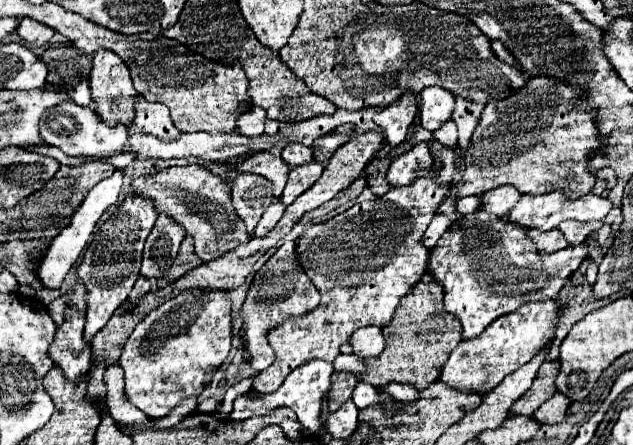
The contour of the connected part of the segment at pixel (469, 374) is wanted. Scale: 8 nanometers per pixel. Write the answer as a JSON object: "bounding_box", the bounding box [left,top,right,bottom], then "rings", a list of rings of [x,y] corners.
{"bounding_box":[440,301,558,391],"rings":[[[540,301],[540,303],[526,303],[520,309],[502,315],[488,327],[488,331],[482,331],[474,339],[462,341],[450,355],[448,363],[444,365],[440,373],[440,381],[446,385],[460,389],[460,391],[492,391],[506,375],[520,369],[524,363],[528,363],[540,349],[546,347],[546,335],[552,333],[552,325],[558,317],[558,305],[556,301]]]}

